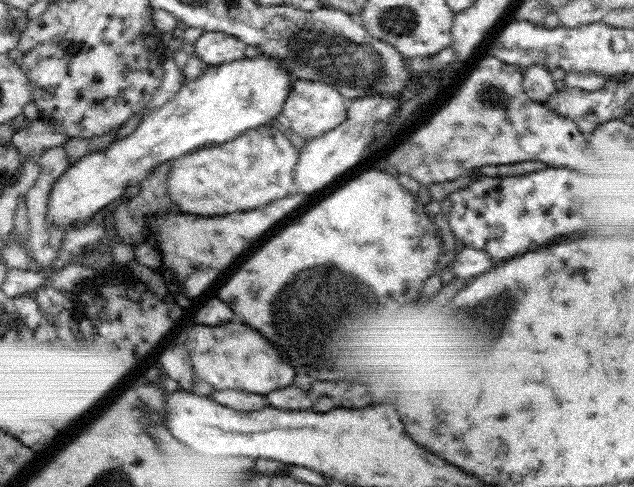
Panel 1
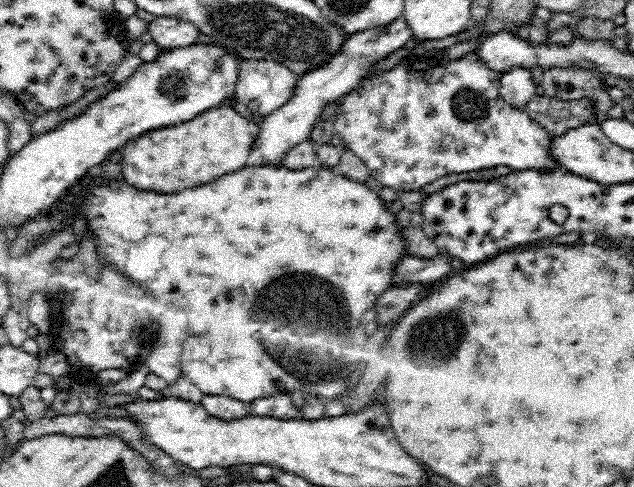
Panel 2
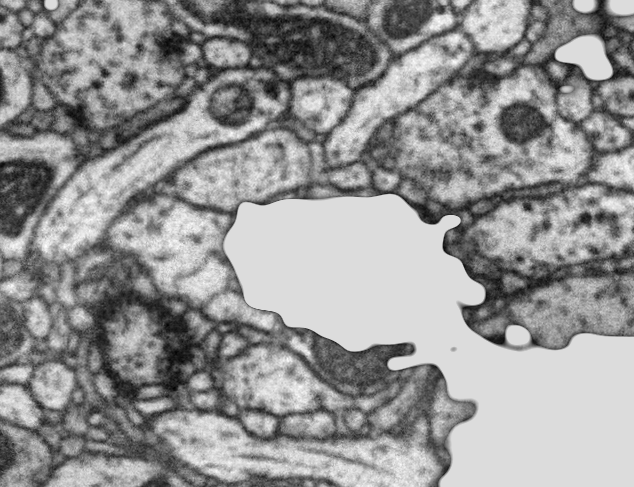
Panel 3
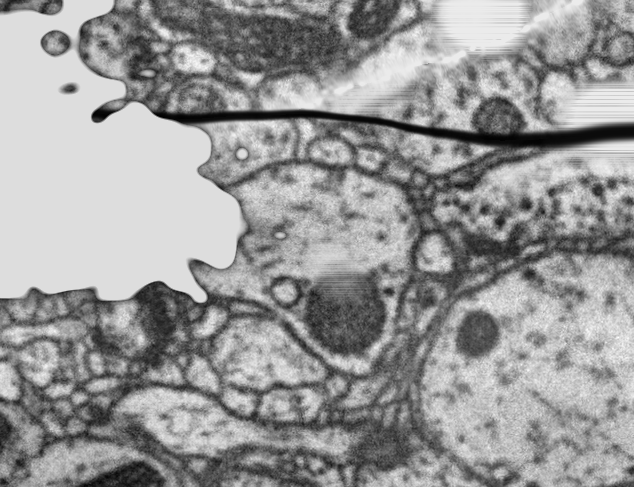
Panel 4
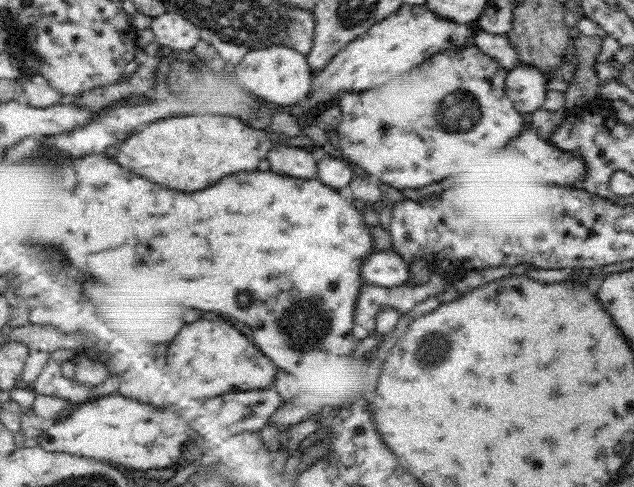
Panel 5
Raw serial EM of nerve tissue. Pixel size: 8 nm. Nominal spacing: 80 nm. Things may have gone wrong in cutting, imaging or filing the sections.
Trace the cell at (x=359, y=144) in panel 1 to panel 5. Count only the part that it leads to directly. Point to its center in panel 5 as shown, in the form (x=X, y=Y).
(x=395, y=46)

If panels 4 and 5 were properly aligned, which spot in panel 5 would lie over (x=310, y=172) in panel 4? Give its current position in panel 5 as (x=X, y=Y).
(x=275, y=179)

